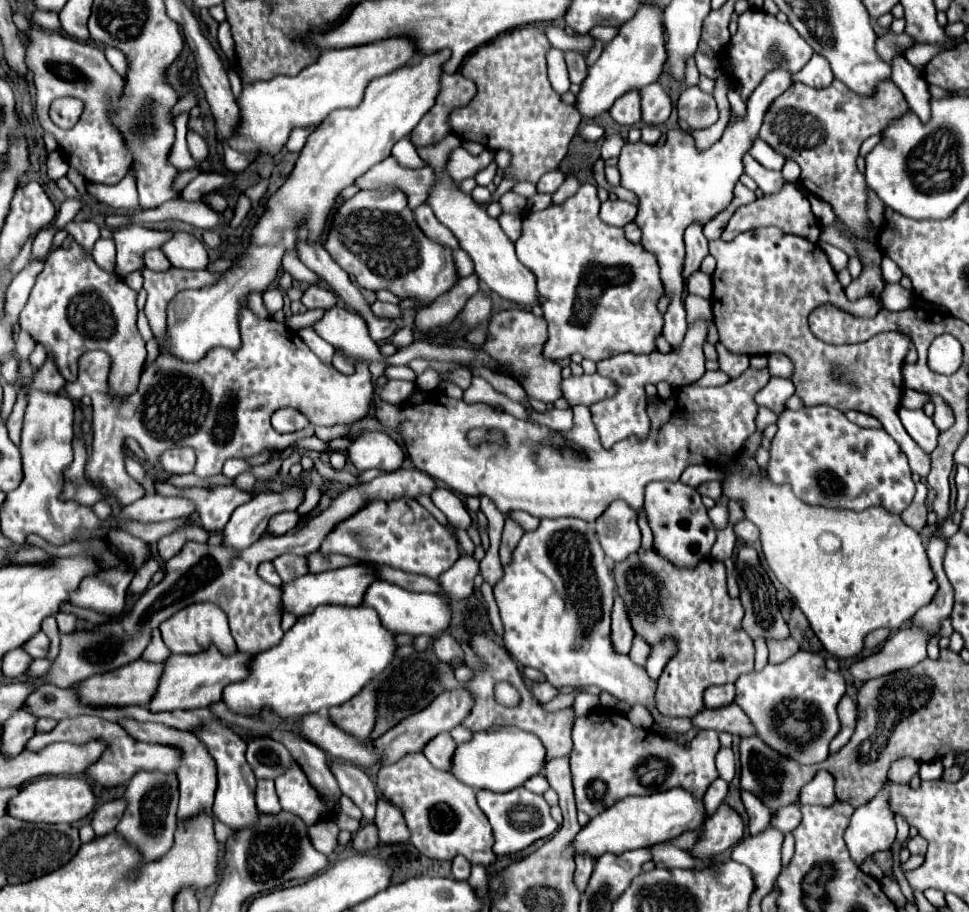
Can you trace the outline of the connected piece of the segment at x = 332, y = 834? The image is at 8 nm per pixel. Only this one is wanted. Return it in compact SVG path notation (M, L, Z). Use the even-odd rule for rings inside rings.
M325 817L323 821L315 823L309 827L309 835L313 839L313 845L325 853L331 855L337 849L337 835L339 835L339 827L335 825L335 821L331 817Z

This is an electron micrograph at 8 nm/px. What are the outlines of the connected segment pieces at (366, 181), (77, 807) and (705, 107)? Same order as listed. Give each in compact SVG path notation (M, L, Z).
M387 157L385 161L377 163L357 179L357 185L361 189L375 189L387 185L399 187L401 191L407 193L411 209L427 201L429 191L435 187L435 183L437 183L437 173L429 165L421 169L405 169L393 157Z
M37 777L23 785L11 803L7 803L7 815L29 823L75 823L91 813L95 795L89 779L85 777Z
M687 87L677 101L677 115L691 129L705 129L717 121L719 109L713 95L701 91L699 87Z

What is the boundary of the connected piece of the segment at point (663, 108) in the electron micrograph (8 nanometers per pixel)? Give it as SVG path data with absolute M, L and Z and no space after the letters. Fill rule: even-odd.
M655 81L641 91L641 111L643 121L647 125L663 125L671 115L671 97L663 91L663 87Z

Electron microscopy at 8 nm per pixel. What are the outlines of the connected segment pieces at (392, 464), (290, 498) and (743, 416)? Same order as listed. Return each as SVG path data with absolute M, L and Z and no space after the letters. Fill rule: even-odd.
M365 431L357 439L353 439L347 447L347 455L359 471L379 469L391 473L401 469L405 461L403 447L393 437L381 431Z
M287 487L281 493L259 493L247 505L241 505L231 515L223 529L223 547L243 549L259 541L261 533L267 529L271 515L279 511L291 511L301 505L305 497L303 487Z
M747 369L743 371L737 379L729 379L721 387L681 387L675 389L675 393L659 403L653 403L647 407L649 417L651 417L651 433L649 437L641 443L637 439L627 439L617 443L613 449L605 449L599 441L599 433L595 431L595 425L591 421L591 411L585 405L575 405L575 425L567 435L555 433L547 427L535 425L521 421L509 413L495 413L489 405L485 403L459 403L457 399L441 401L445 399L443 393L437 391L415 391L403 405L395 407L389 403L383 403L375 395L375 405L377 405L377 417L387 429L397 429L403 435L405 449L413 461L413 465L431 475L435 481L445 483L449 489L469 497L469 495L487 495L495 501L501 513L509 513L515 509L527 511L539 519L549 517L579 517L583 521L593 523L607 507L611 501L621 499L625 501L631 509L639 511L643 507L643 493L645 487L651 481L679 481L679 475L683 469L691 463L703 463L703 465L715 465L717 453L727 453L727 455L739 455L743 449L745 439L755 431L755 415L757 415L757 405L753 401L753 395L769 381L769 371L767 369ZM473 427L491 427L491 429L501 429L505 431L505 437L509 441L507 447L497 447L497 445L481 445L481 447L471 447L467 443L467 431Z

